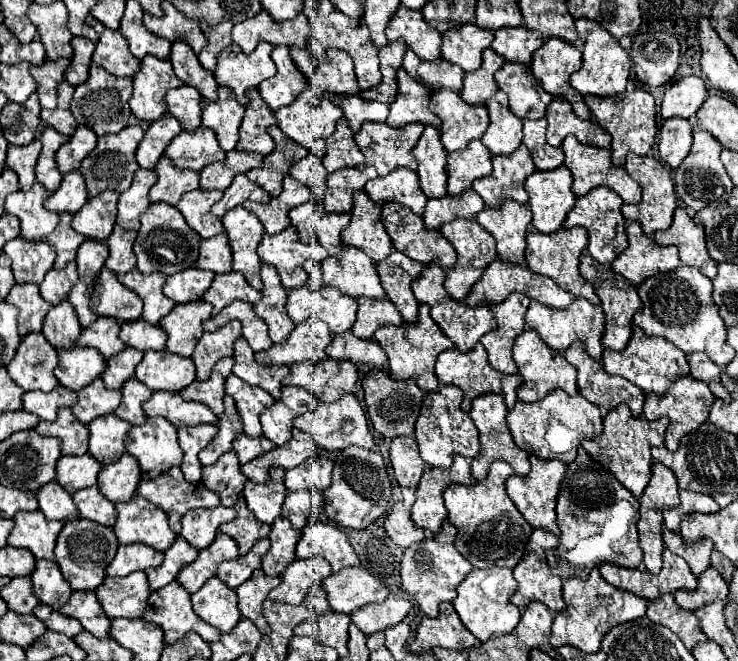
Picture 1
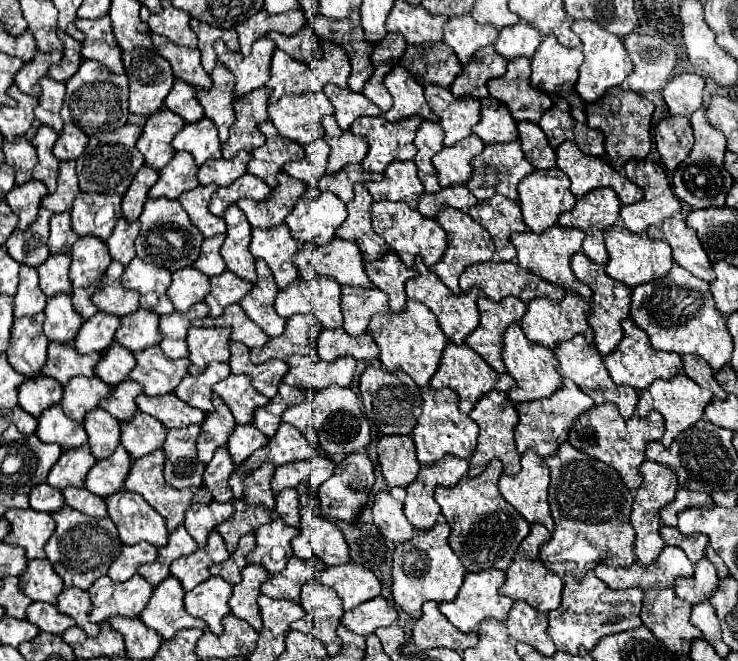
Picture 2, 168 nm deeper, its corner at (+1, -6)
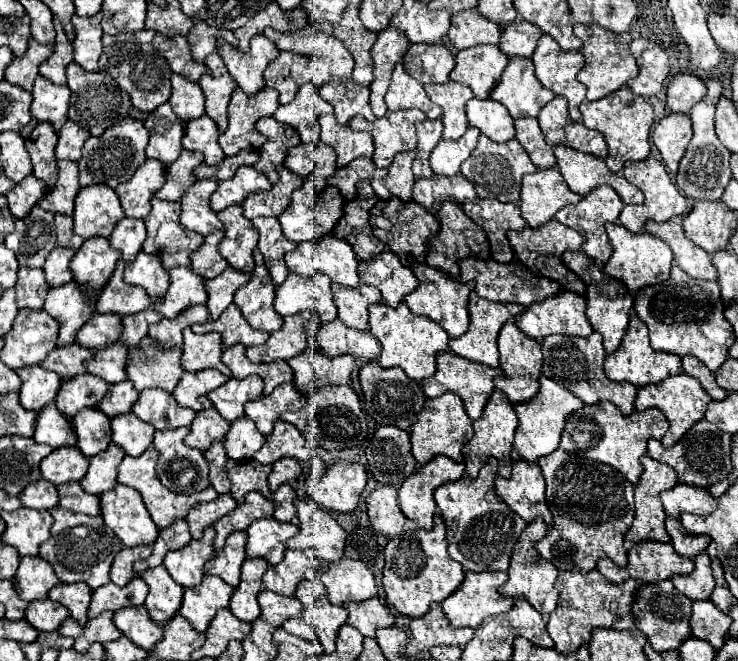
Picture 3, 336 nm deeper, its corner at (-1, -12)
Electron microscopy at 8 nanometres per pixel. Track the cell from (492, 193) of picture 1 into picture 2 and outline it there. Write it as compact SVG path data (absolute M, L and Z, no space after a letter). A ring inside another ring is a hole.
M508 142L508 144L498 144L498 146L486 146L484 152L474 158L474 178L468 182L468 190L482 202L492 198L494 194L502 194L510 200L518 200L518 184L522 178L534 172L534 166L526 160L520 142Z

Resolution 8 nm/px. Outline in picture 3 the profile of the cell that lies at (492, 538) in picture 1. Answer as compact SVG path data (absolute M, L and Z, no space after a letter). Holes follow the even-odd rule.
M492 458L482 466L474 480L462 476L460 480L446 482L434 490L434 500L446 524L448 552L464 566L464 570L508 570L512 548L520 538L520 532L526 528L526 522L498 498L494 490L496 468L498 460Z

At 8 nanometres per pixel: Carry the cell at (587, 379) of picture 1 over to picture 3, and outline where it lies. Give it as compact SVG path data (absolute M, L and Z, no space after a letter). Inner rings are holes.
M592 332L590 336L564 336L564 334L552 334L542 340L542 374L550 380L556 380L560 386L570 390L574 396L578 396L586 406L596 404L596 400L610 400L614 402L624 416L628 416L634 410L636 400L636 386L624 384L624 382L612 382L604 374L604 358L606 352L602 348L602 336L598 332Z

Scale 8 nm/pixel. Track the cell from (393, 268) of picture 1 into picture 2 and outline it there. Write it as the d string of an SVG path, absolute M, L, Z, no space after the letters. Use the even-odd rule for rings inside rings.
M388 252L380 260L368 262L366 274L378 290L388 294L388 304L390 304L392 312L404 310L404 306L406 306L404 284L408 278L418 274L416 268L404 266L404 262L394 252Z

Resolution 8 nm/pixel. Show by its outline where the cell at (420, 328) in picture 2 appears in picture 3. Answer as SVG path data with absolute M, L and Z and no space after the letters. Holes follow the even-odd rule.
M402 302L396 308L390 308L386 304L374 304L370 308L370 332L380 340L382 352L380 352L380 366L392 368L400 366L412 380L424 380L436 372L436 352L448 350L448 334L426 316L414 316L408 306Z

